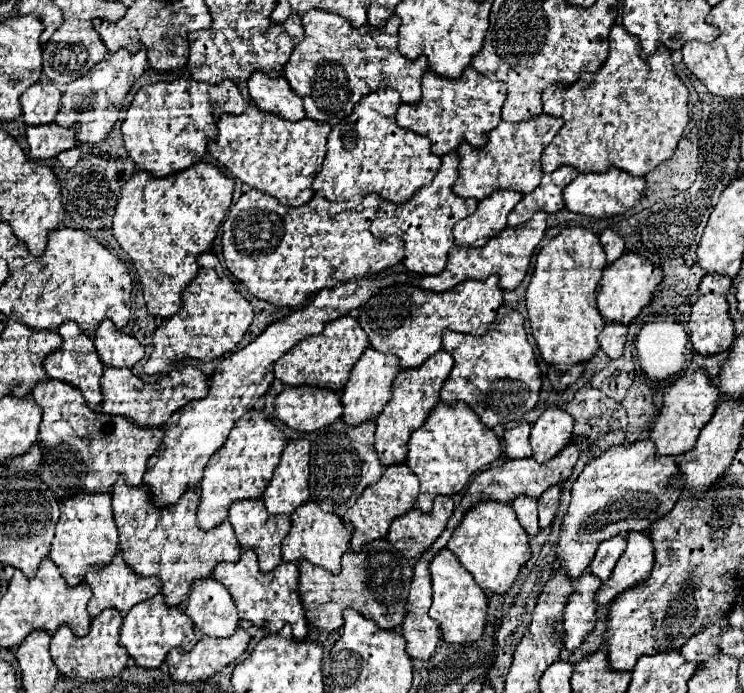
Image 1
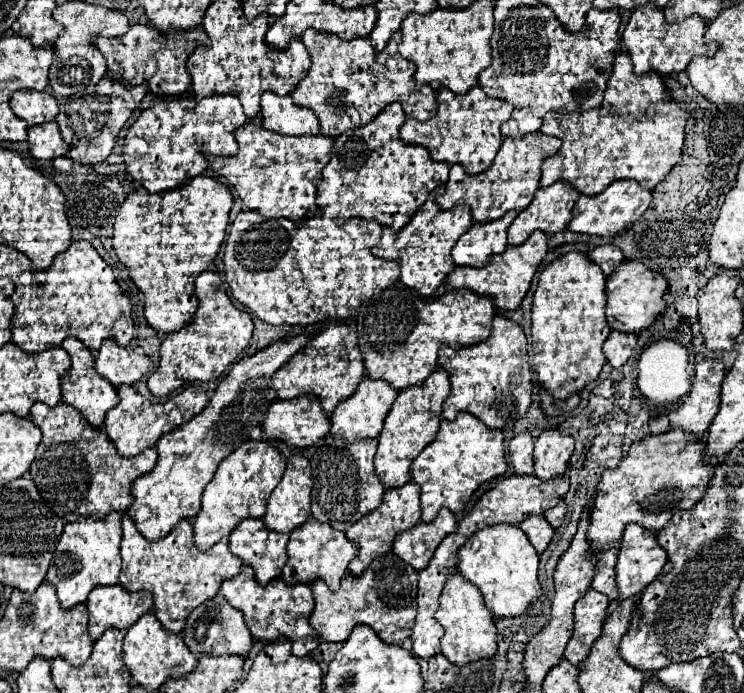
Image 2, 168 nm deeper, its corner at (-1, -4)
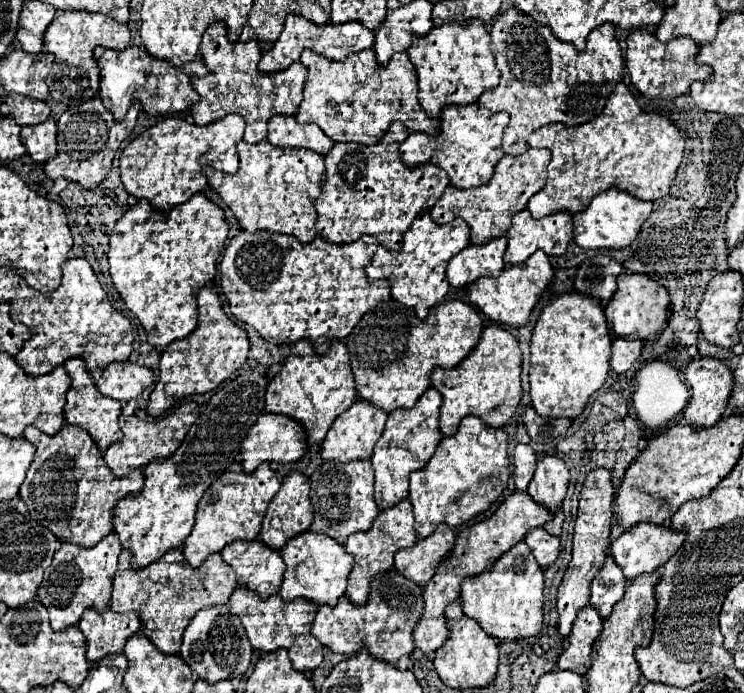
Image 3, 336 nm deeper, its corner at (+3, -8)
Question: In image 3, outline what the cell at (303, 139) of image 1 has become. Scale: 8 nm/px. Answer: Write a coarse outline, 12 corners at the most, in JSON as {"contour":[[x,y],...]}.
{"contour":[[238,144],[204,168],[246,232],[316,238],[324,156]]}

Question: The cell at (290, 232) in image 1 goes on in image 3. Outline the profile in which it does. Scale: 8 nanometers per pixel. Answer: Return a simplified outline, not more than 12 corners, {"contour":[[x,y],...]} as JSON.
{"contour":[[240,230],[230,312],[270,344],[324,354],[390,298],[374,236],[302,246]]}

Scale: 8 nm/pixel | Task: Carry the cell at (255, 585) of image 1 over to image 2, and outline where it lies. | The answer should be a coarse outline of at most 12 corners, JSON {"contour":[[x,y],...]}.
{"contour":[[246,566],[220,594],[254,638],[286,636],[306,656],[314,628],[310,584],[262,586]]}

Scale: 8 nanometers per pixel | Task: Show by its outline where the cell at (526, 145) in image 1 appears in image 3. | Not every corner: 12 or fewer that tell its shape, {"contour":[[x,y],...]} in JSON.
{"contour":[[550,152],[504,156],[486,186],[446,188],[430,216],[486,244],[546,184]]}

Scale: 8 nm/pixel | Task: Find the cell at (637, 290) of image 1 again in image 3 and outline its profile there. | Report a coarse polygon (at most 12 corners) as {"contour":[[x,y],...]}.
{"contour":[[624,272],[604,314],[612,334],[654,342],[668,290]]}

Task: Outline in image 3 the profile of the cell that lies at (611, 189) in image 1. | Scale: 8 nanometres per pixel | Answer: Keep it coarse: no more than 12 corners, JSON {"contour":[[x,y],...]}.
{"contour":[[616,188],[572,218],[584,250],[628,248],[652,202]]}

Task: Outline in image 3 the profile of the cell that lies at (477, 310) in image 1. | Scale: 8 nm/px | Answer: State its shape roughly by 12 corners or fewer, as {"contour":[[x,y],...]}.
{"contour":[[396,300],[346,338],[358,398],[412,408],[432,368],[452,370],[480,340],[460,300],[426,320]]}

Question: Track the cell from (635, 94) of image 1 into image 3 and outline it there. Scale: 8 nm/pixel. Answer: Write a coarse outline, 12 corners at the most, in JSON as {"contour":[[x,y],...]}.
{"contour":[[624,82],[598,118],[542,126],[534,218],[584,212],[610,188],[664,198],[684,136]]}

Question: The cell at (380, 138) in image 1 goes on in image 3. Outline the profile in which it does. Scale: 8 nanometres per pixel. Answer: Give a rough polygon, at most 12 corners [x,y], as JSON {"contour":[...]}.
{"contour":[[392,122],[374,146],[326,154],[314,202],[332,244],[364,234],[400,250],[420,212],[450,184],[432,164],[408,168]]}

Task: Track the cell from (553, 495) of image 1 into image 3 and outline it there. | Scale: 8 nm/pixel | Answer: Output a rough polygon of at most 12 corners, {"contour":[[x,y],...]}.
{"contour":[[562,510],[554,514],[544,530],[552,536],[560,536],[564,514]]}

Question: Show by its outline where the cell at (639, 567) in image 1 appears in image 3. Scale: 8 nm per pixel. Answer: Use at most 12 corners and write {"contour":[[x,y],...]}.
{"contour":[[642,522],[612,542],[628,580],[654,572],[684,544],[668,524]]}

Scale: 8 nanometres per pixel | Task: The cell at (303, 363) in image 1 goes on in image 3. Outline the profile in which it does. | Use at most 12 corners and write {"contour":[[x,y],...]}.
{"contour":[[292,346],[266,412],[302,424],[308,446],[356,402],[348,350]]}

